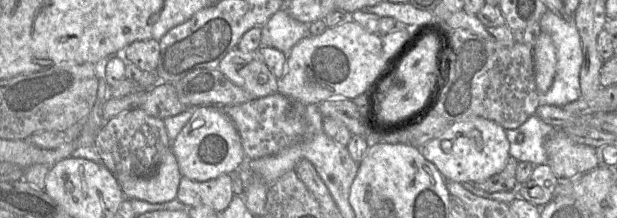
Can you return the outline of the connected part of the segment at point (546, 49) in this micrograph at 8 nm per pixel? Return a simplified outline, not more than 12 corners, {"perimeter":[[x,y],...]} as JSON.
{"perimeter":[[541,32],[533,47],[539,95],[554,81],[557,52]]}

